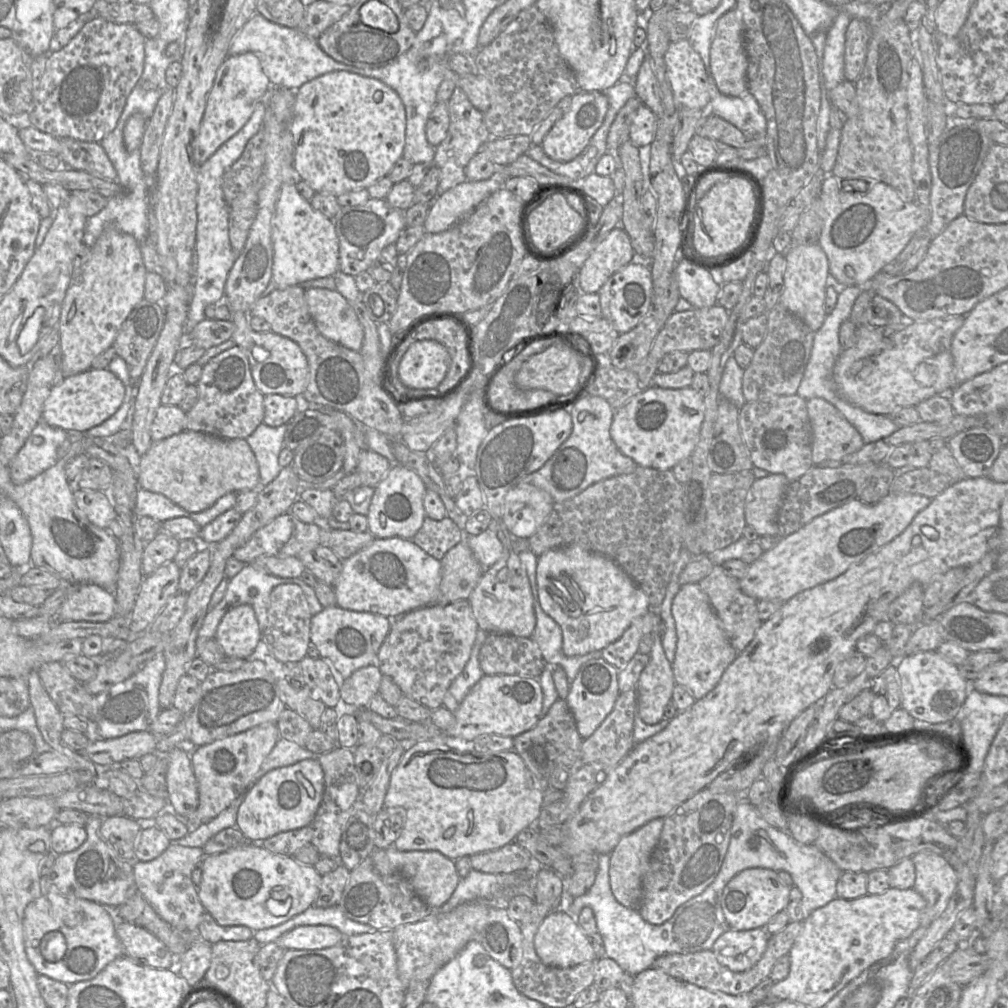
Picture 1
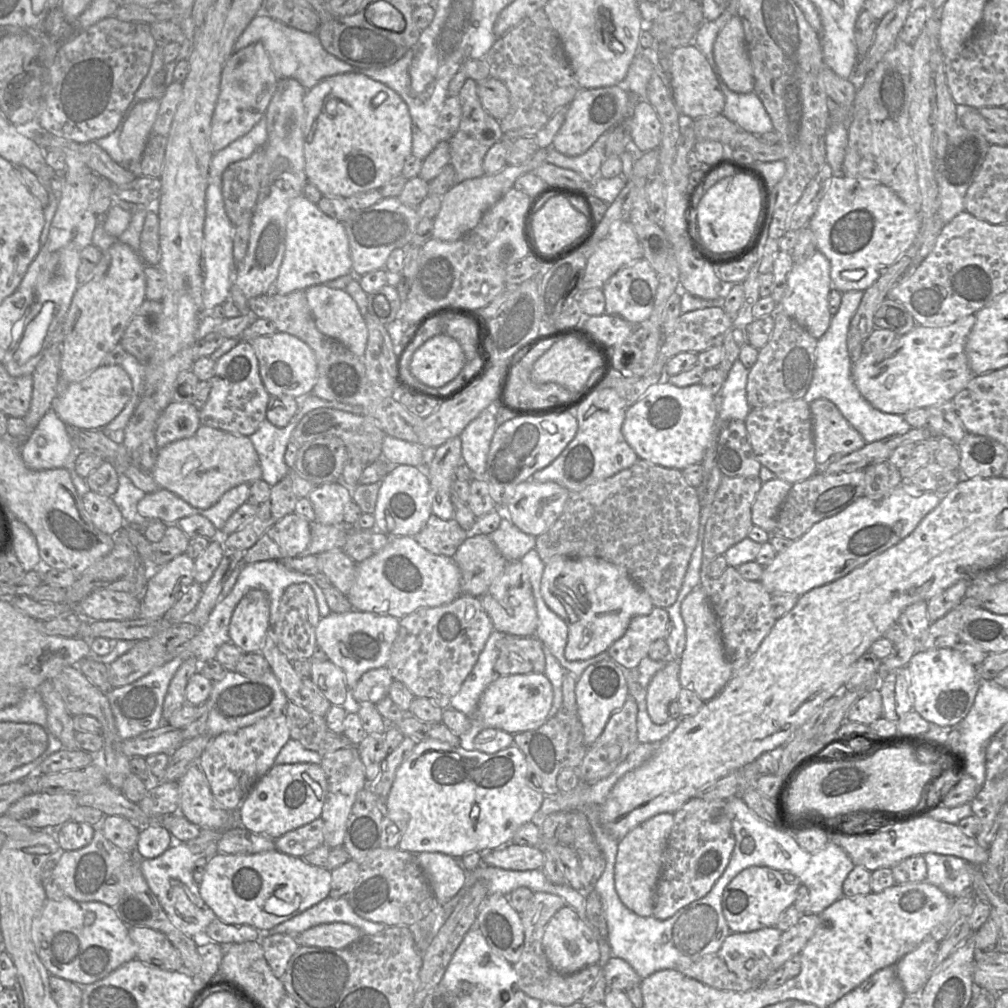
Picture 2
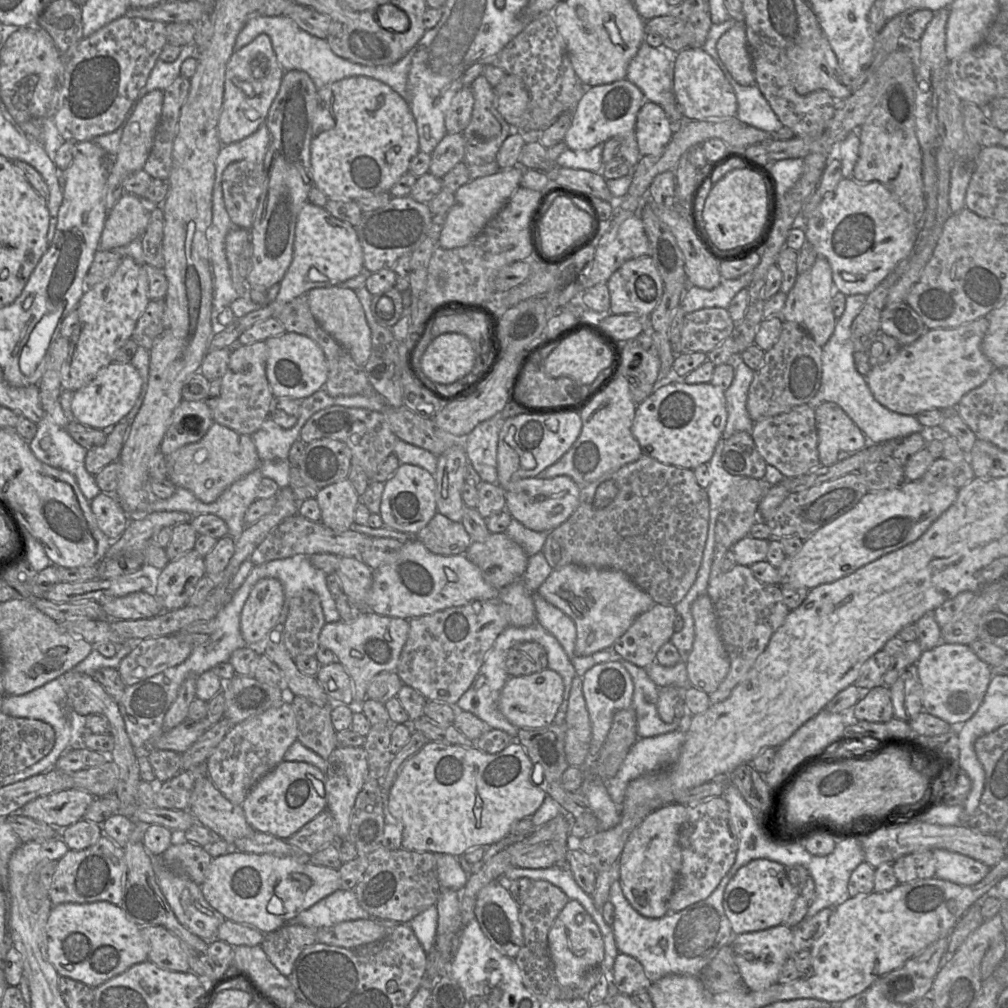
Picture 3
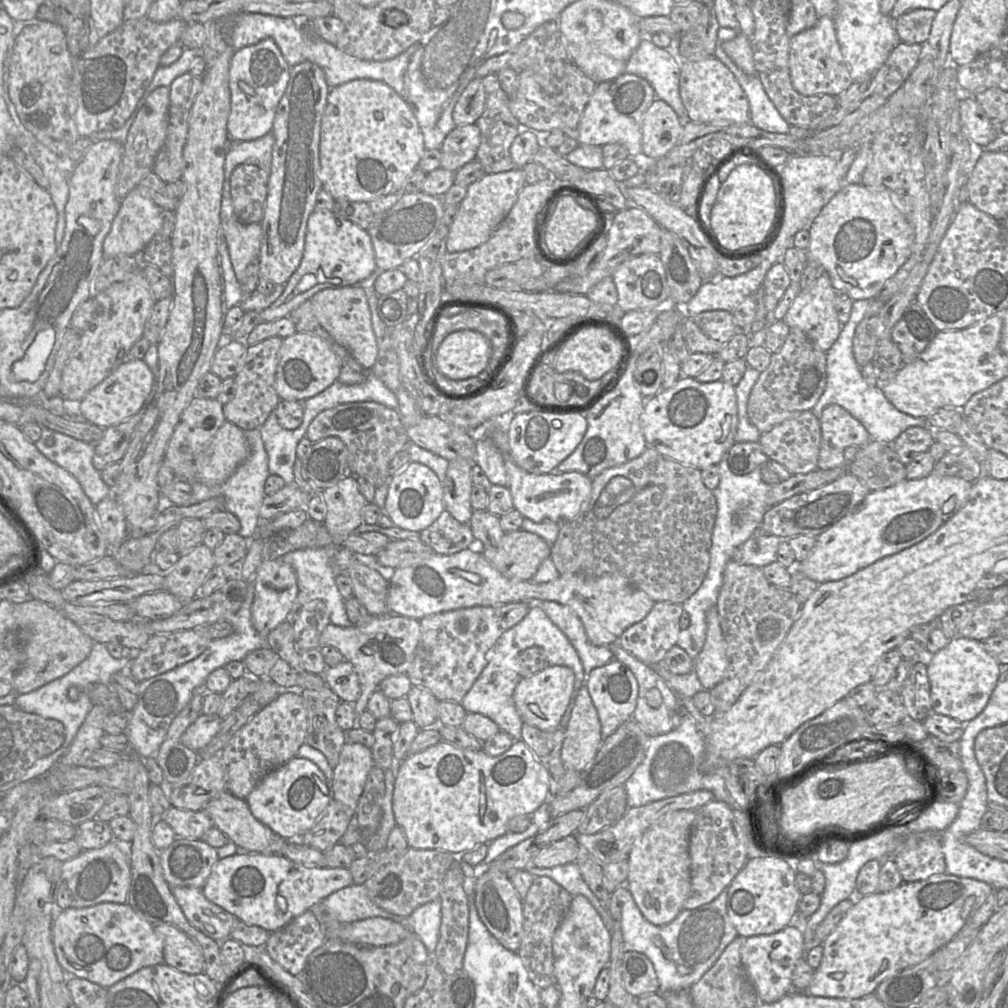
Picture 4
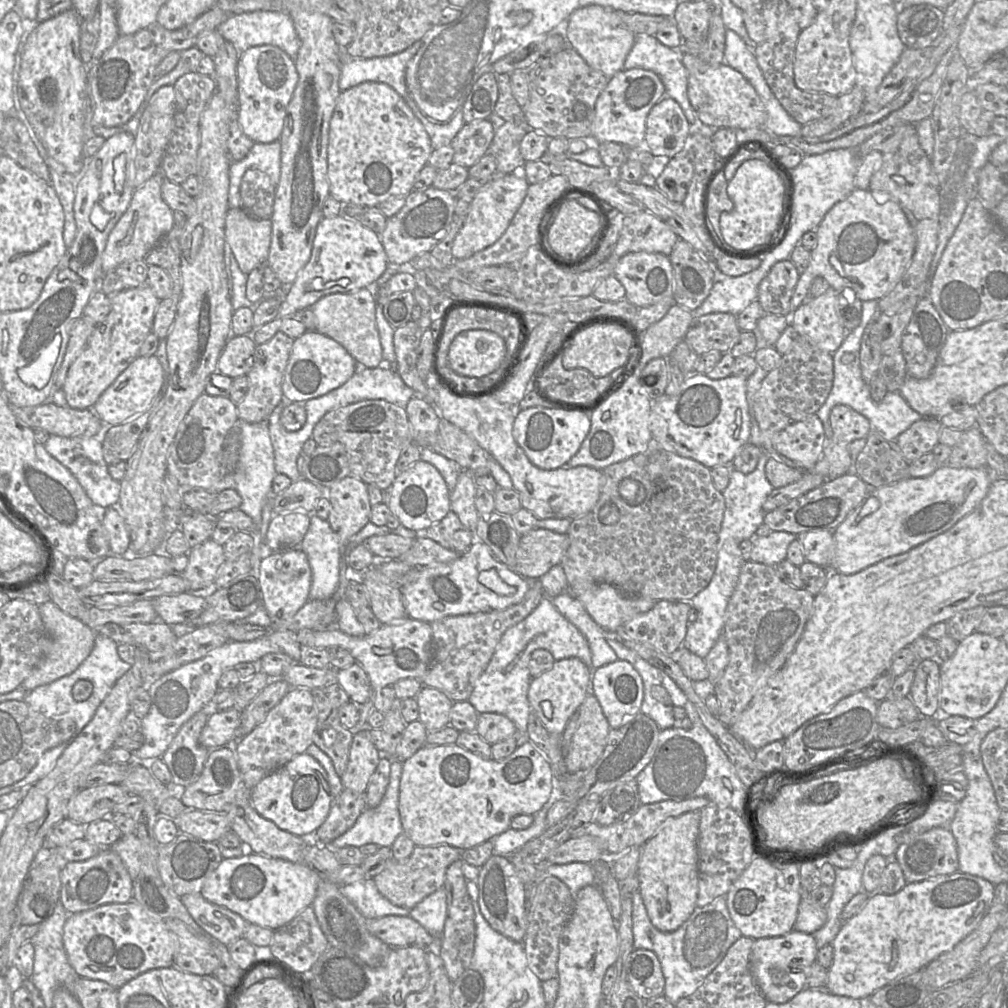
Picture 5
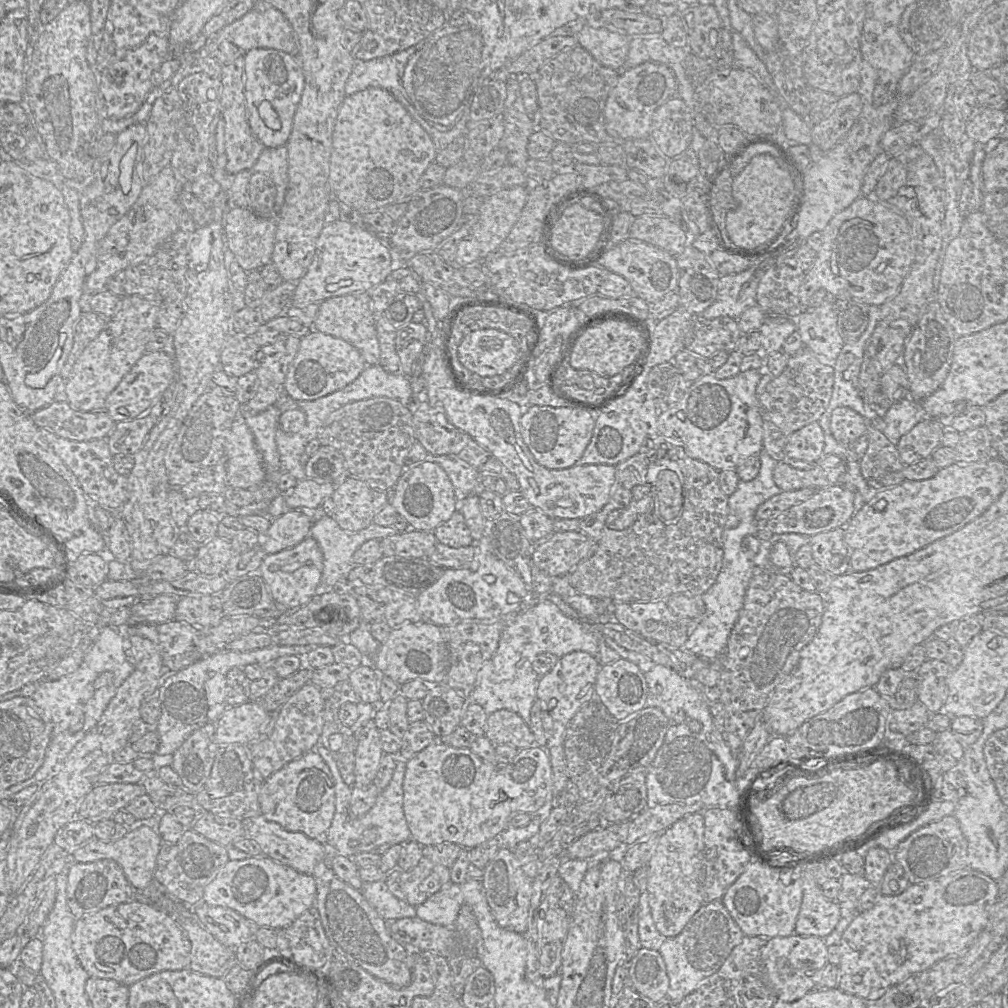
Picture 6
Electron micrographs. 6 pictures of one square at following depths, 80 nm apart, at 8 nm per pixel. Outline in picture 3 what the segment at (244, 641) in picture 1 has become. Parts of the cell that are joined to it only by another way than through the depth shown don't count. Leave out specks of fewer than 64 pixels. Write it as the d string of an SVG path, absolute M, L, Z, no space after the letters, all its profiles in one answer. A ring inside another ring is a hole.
M264 578L252 588L240 616L240 630L248 648L259 648L262 645L269 631L278 624L283 605L284 591L277 579Z

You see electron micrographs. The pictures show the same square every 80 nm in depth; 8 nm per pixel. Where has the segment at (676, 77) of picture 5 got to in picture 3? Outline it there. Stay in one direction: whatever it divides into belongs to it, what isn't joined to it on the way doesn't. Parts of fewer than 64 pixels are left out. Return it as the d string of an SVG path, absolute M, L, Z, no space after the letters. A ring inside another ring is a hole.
M643 41L630 61L625 79L636 85L645 100L661 105L665 94L672 92L673 65L662 48L651 47Z

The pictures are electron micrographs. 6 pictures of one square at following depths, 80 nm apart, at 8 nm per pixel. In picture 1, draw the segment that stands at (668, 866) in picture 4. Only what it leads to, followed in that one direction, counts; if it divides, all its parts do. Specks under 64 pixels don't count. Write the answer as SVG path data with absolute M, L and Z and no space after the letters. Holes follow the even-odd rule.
M656 818L623 836L610 853L609 878L613 895L619 903L630 909L638 909L643 898L643 878L649 868L651 855L658 844L664 818Z

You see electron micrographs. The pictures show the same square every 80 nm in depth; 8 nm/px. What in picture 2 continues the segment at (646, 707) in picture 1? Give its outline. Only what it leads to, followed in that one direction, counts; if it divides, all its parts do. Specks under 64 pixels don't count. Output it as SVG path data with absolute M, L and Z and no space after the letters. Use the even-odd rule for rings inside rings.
M666 660L665 666L655 673L650 683L646 687L646 705L647 712L654 724L662 725L665 724L669 719L668 707L672 701L676 701L679 691L682 688L679 683L679 669L680 660Z

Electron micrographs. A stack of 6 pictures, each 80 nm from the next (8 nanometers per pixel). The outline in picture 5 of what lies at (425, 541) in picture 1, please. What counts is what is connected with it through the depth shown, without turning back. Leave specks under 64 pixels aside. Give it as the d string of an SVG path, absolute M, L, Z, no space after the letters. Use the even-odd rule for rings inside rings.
M451 510L442 520L424 532L417 533L418 536L429 538L457 553L464 553L474 542L473 533L461 523L458 516Z

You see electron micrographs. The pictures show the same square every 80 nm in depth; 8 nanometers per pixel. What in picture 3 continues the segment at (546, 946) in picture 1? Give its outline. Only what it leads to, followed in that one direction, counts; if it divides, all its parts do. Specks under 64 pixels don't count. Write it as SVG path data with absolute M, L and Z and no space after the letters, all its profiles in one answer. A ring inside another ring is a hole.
M569 900L555 919L548 933L548 947L555 977L562 987L578 985L588 970L602 963L605 955L604 941L598 925L576 900Z

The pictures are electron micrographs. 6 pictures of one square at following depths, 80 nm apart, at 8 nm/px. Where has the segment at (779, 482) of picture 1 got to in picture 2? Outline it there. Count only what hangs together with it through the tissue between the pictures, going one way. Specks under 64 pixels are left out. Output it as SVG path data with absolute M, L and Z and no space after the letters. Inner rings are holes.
M776 477L763 482L756 494L751 512L752 523L769 532L770 537L776 525L780 506L791 487L792 483Z

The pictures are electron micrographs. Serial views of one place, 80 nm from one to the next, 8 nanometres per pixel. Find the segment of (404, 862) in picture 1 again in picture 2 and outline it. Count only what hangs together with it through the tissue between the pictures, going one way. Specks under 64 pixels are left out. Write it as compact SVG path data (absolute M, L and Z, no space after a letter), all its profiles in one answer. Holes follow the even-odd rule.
M421 852L416 854L417 862L420 865L420 867L423 869L424 873L426 874L429 883L431 885L432 891L439 902L439 904L444 904L447 901L449 901L451 898L453 898L465 885L466 882L466 870L463 866L460 866L458 864L458 861L456 858L441 853L441 852Z

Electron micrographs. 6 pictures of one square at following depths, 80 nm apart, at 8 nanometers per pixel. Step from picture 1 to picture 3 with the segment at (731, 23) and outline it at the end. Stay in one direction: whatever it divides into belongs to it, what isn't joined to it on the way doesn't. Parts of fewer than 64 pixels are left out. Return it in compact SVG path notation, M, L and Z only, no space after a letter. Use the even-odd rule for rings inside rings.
M735 23L717 41L717 53L732 78L742 86L755 84L743 23Z

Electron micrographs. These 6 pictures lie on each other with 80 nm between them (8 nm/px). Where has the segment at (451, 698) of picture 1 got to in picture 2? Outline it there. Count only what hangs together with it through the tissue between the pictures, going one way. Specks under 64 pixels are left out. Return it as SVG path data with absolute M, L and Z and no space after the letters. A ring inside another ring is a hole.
M493 631L489 636L476 664L463 682L459 692L452 697L449 708L453 708L474 717L479 700L489 684L497 678L494 664L497 659L496 643L505 635L502 632Z

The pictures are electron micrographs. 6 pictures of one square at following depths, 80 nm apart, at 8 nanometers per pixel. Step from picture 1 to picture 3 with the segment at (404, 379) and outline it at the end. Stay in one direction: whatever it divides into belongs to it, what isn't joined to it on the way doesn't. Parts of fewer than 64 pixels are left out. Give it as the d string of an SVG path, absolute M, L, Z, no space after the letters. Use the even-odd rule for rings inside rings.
M444 333L436 337L421 358L421 370L431 380L431 386L454 383L469 374L476 362L476 352L471 340L463 334Z

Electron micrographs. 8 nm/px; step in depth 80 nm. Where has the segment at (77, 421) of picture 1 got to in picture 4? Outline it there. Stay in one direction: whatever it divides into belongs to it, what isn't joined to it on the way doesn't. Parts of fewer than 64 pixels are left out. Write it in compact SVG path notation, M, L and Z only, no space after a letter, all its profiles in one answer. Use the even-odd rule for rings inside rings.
M143 359L121 363L77 404L80 416L87 422L106 429L137 414L154 391L155 377Z

